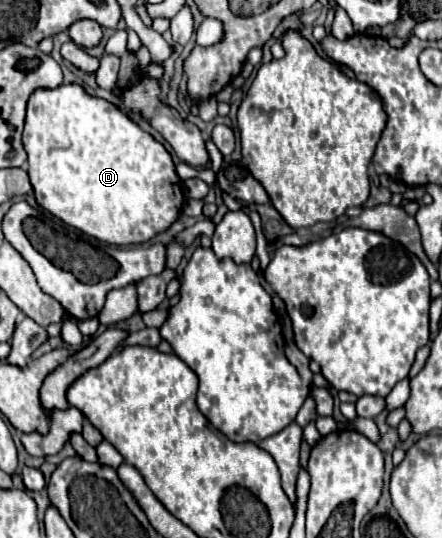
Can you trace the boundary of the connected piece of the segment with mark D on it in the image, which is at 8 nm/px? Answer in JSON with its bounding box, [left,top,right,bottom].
[23,83,183,245]

